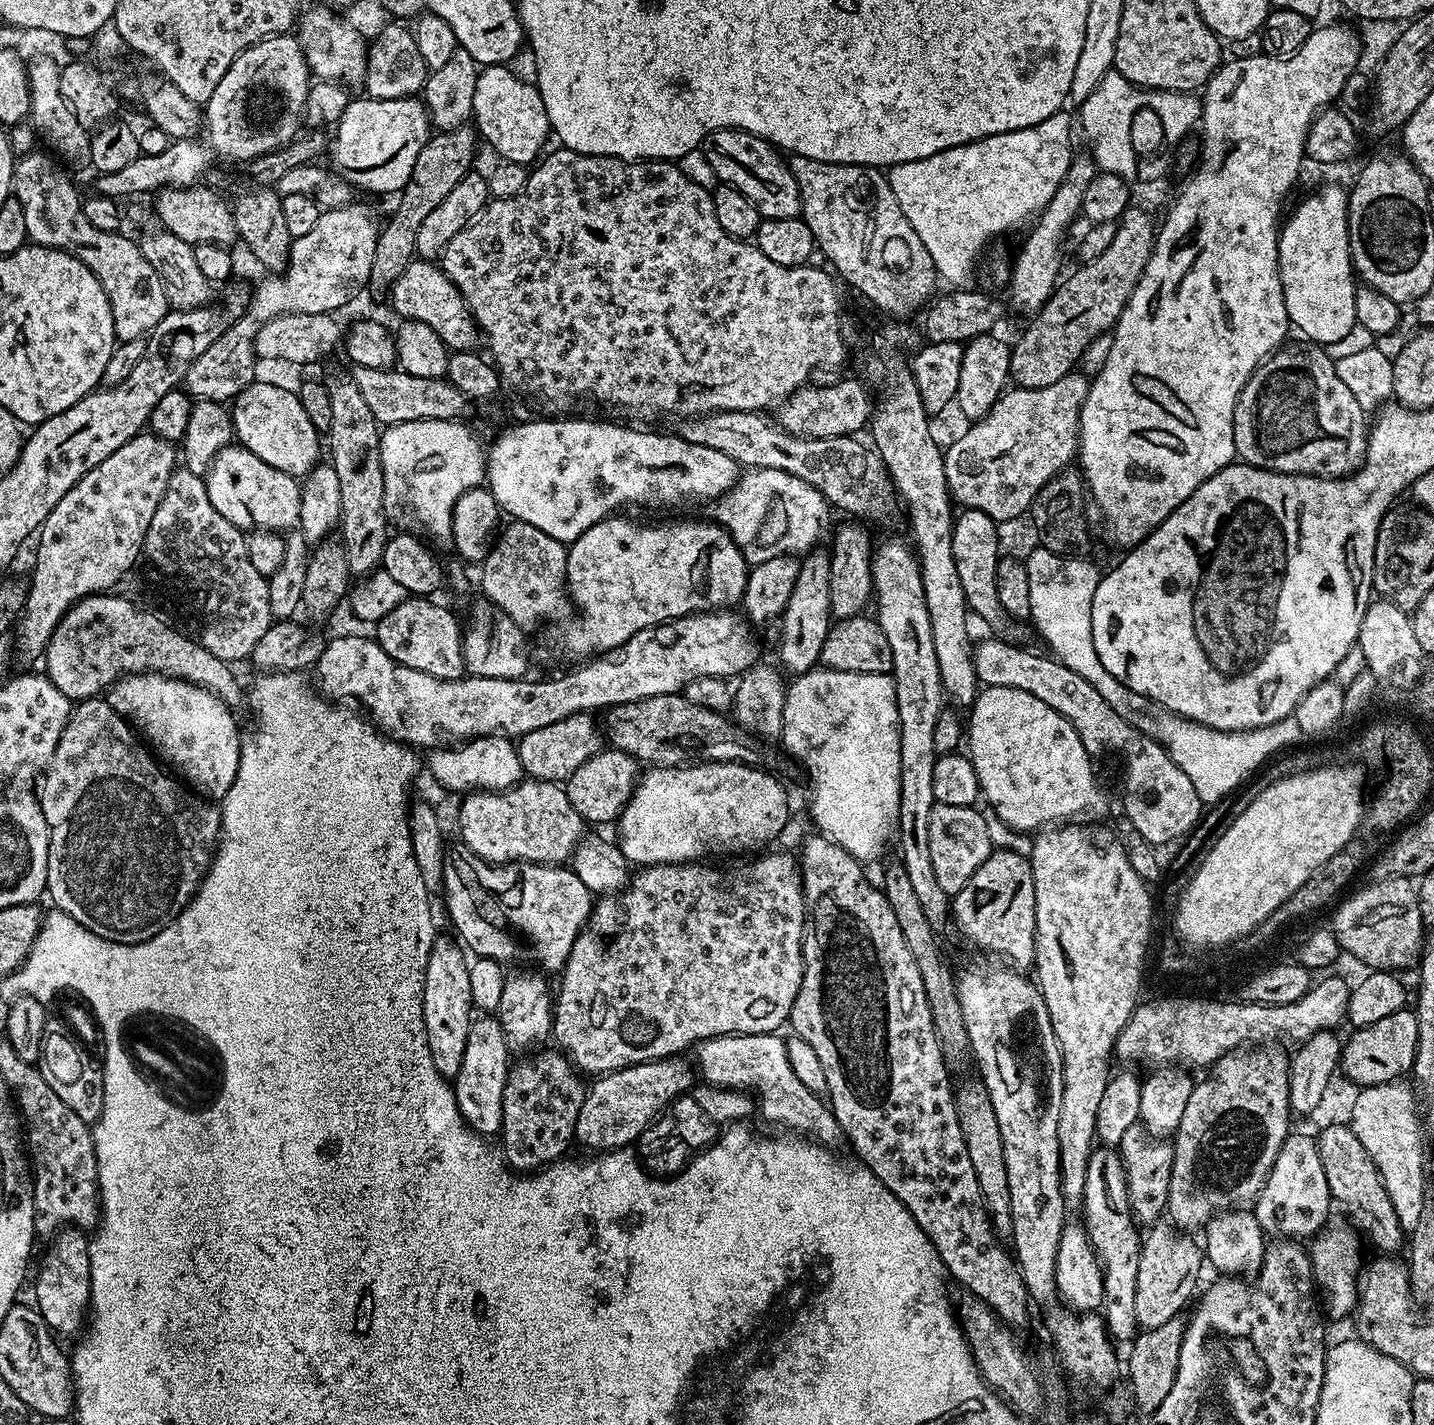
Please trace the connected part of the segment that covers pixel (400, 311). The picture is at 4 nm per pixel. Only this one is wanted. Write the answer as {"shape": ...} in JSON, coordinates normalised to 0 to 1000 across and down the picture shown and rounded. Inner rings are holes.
{"shape":[[[295,181],[287,182],[280,193],[273,199],[273,208],[273,216],[279,223],[291,225],[300,229],[300,232],[303,232],[303,234],[308,237],[308,240],[312,245],[328,247],[333,244],[332,241],[335,241],[336,234],[332,229],[326,213],[306,185]]]}

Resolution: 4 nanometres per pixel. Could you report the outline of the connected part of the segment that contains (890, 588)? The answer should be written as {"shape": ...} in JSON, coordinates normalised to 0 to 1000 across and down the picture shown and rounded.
{"shape":[[[622,379],[616,385],[608,388],[608,414],[609,416],[609,434],[621,451],[622,460],[621,475],[626,493],[626,507],[628,507],[628,559],[626,560],[626,592],[627,600],[632,608],[632,614],[637,621],[637,627],[640,627],[640,634],[643,635],[643,641],[649,644],[651,650],[662,643],[662,629],[657,625],[651,613],[649,604],[648,582],[649,569],[653,563],[651,560],[651,538],[653,529],[651,526],[651,509],[654,501],[659,499],[660,489],[657,481],[657,473],[654,473],[654,459],[651,458],[651,445],[649,442],[649,431],[646,428],[646,417],[643,411],[643,403],[639,388],[628,379]]]}

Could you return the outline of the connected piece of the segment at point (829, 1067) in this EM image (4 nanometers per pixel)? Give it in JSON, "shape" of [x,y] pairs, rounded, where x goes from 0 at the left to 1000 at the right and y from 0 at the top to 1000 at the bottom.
{"shape":[[[568,585],[561,592],[561,596],[556,598],[558,613],[561,619],[561,625],[565,632],[565,642],[561,649],[561,656],[558,663],[558,668],[561,671],[561,683],[559,692],[556,695],[556,700],[554,702],[551,714],[552,724],[559,728],[559,731],[565,731],[568,740],[570,740],[570,745],[573,745],[573,752],[576,754],[577,774],[579,775],[582,785],[584,787],[588,799],[594,802],[598,808],[599,816],[605,820],[619,834],[624,838],[635,849],[635,852],[643,860],[643,863],[649,869],[651,877],[658,887],[658,892],[664,895],[672,903],[672,906],[676,909],[681,909],[685,914],[690,916],[692,921],[704,931],[714,929],[717,926],[717,915],[718,910],[714,898],[711,896],[711,889],[706,879],[702,875],[697,873],[696,865],[692,861],[689,850],[686,848],[686,841],[682,832],[682,827],[679,824],[679,818],[676,815],[676,810],[674,810],[674,801],[671,799],[671,790],[668,790],[667,781],[667,770],[665,760],[661,754],[662,750],[658,745],[658,740],[656,736],[656,729],[653,728],[651,717],[649,712],[649,706],[646,703],[646,695],[643,692],[643,684],[640,684],[640,675],[632,667],[629,667],[628,651],[626,644],[623,644],[623,639],[621,639],[621,633],[613,622],[611,623],[603,615],[600,604],[592,599],[591,594],[582,592],[575,585]]]}

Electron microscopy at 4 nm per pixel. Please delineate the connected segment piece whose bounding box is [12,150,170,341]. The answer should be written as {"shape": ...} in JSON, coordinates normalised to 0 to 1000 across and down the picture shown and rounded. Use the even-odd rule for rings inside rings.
{"shape":[[[29,106],[20,107],[15,112],[13,110],[8,119],[8,135],[15,143],[20,168],[23,171],[48,177],[63,189],[68,198],[71,198],[71,204],[74,204],[74,209],[79,220],[82,239],[103,236],[119,218],[110,189],[102,184],[94,168],[89,168],[84,163],[68,161],[61,154],[56,147],[57,140],[55,137],[53,138],[50,125],[33,106]]]}

